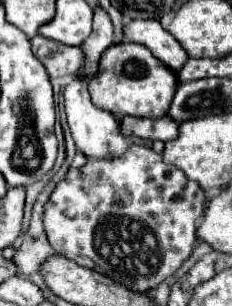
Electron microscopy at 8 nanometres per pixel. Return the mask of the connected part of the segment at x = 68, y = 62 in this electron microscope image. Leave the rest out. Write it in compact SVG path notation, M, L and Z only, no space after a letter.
M41 34L31 38L35 58L45 66L51 78L55 76L71 76L83 66L83 50L79 46L67 46L57 40L49 40Z

